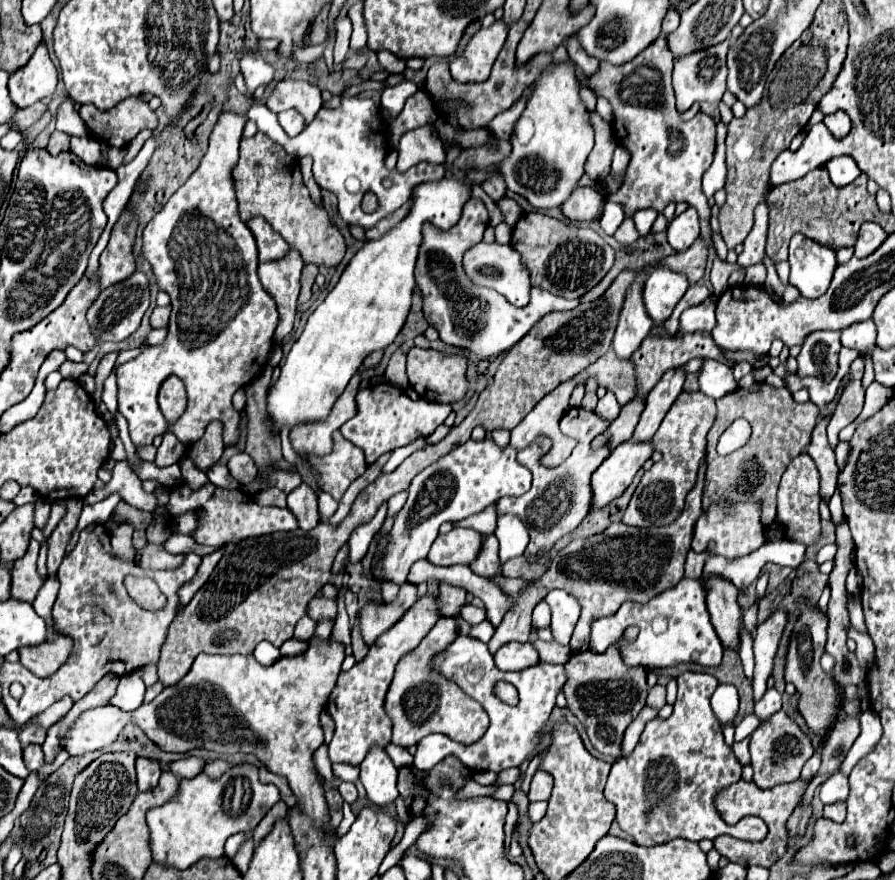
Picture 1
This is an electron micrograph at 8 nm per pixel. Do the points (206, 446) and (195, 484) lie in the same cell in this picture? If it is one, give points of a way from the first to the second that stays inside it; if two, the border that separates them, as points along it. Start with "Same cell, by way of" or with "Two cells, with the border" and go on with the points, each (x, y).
Two cells, with the border (185, 456), (187, 457), (187, 459), (191, 460), (191, 463), (195, 464), (196, 468), (199, 468), (200, 470), (203, 470), (206, 473)

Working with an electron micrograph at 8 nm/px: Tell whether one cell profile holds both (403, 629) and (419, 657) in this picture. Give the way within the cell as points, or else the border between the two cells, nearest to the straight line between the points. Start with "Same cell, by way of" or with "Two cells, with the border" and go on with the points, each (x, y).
Two cells, with the border (392, 732), (392, 723), (384, 710), (384, 702), (388, 688), (393, 680), (396, 664), (402, 656), (412, 652), (422, 642), (441, 616)

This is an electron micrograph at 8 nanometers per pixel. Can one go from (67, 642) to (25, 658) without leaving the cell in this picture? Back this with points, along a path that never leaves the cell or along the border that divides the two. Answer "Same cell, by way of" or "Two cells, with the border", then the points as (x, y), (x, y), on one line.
Same cell, by way of (46, 651)

